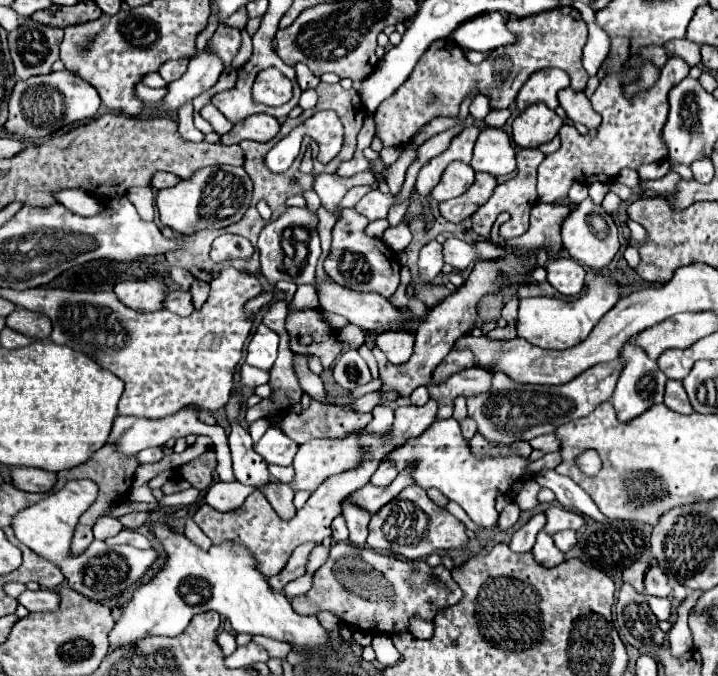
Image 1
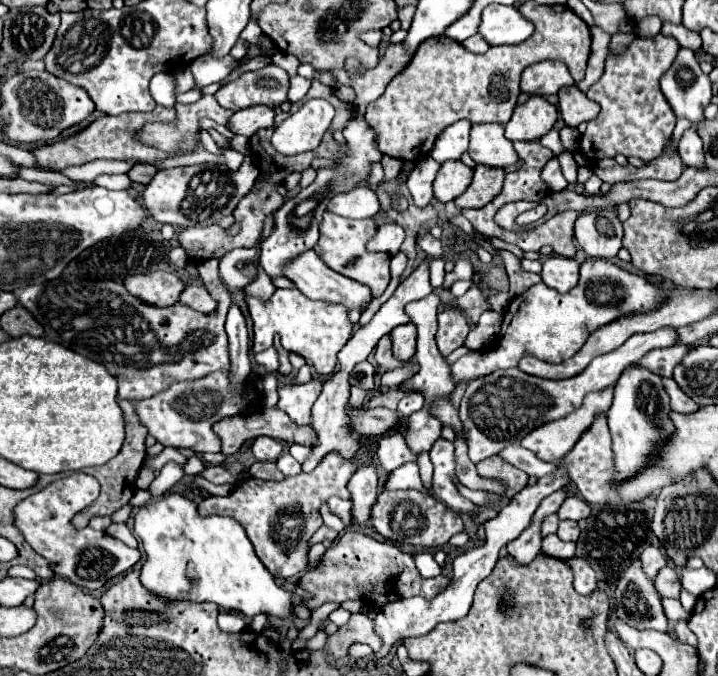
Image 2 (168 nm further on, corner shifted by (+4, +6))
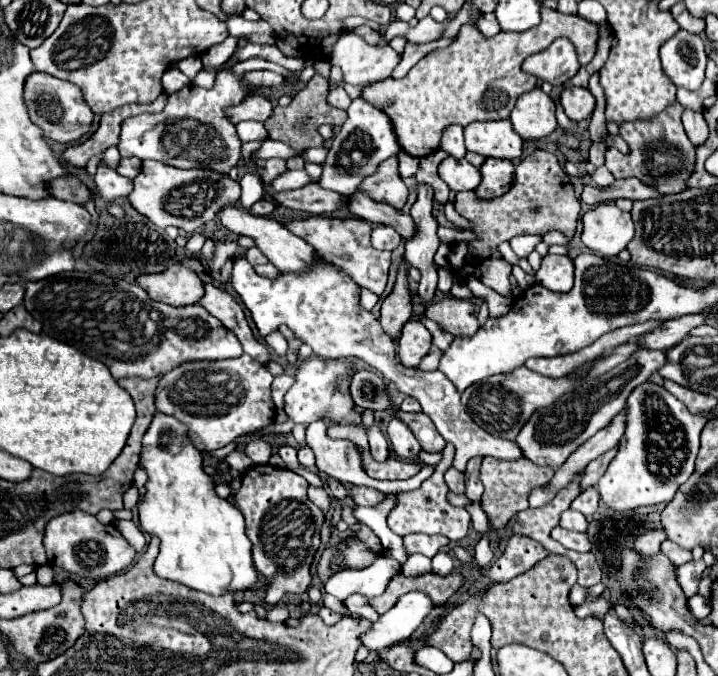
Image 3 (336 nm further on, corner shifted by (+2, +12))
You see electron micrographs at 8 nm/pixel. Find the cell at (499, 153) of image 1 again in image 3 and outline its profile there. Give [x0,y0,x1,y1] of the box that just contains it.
[465,120,523,160]

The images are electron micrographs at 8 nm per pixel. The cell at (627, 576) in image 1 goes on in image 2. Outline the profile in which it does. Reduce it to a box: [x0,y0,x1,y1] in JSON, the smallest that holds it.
[639,546,667,580]

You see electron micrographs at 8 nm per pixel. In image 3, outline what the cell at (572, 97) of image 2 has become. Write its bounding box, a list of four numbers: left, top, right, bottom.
[561,86,595,122]

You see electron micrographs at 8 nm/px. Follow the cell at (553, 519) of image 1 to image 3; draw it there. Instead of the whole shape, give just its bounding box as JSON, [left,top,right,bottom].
[571,488,599,518]

